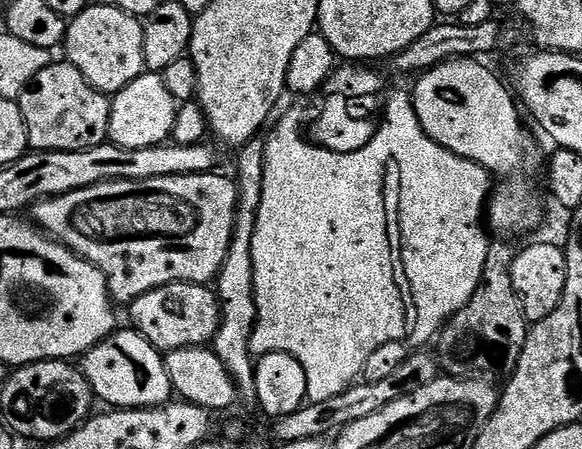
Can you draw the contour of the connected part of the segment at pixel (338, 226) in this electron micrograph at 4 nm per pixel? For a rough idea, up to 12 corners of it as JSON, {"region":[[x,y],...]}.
{"region":[[396,92],[264,142],[250,350],[306,396],[431,341],[486,266],[481,164]]}

